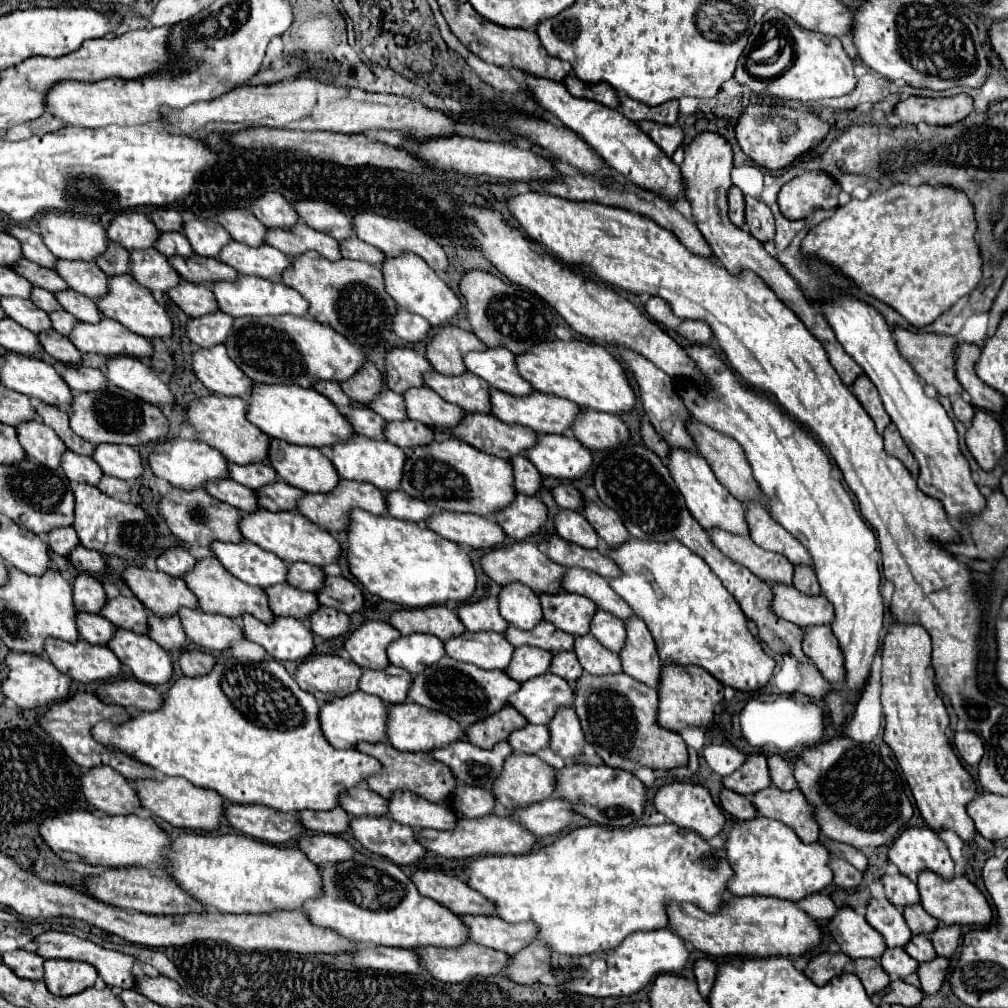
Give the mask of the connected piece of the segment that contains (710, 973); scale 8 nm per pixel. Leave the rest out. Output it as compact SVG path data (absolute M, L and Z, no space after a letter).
M697 959L693 965L693 973L695 973L695 981L699 987L699 993L703 997L709 995L713 983L715 983L715 975L717 975L717 967L711 959Z

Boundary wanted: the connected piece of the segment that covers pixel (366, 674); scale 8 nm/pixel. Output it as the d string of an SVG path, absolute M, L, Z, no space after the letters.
M389 665L387 669L363 669L359 689L369 695L377 695L385 703L405 703L411 675L405 669Z

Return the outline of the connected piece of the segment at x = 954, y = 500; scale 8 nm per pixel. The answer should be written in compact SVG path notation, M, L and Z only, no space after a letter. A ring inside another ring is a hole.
M837 295L829 305L823 305L827 321L841 341L843 349L863 367L865 375L873 381L883 401L885 411L891 421L897 425L899 433L905 437L907 447L915 455L919 463L919 489L925 495L939 499L945 511L959 519L963 515L977 515L985 507L985 497L979 493L967 459L959 451L957 431L947 411L941 407L937 399L925 395L923 385L919 383L917 373L911 365L901 357L889 325L885 319L867 303L853 299L849 295Z

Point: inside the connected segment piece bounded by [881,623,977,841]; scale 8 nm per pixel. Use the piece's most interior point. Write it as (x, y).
(916, 721)

